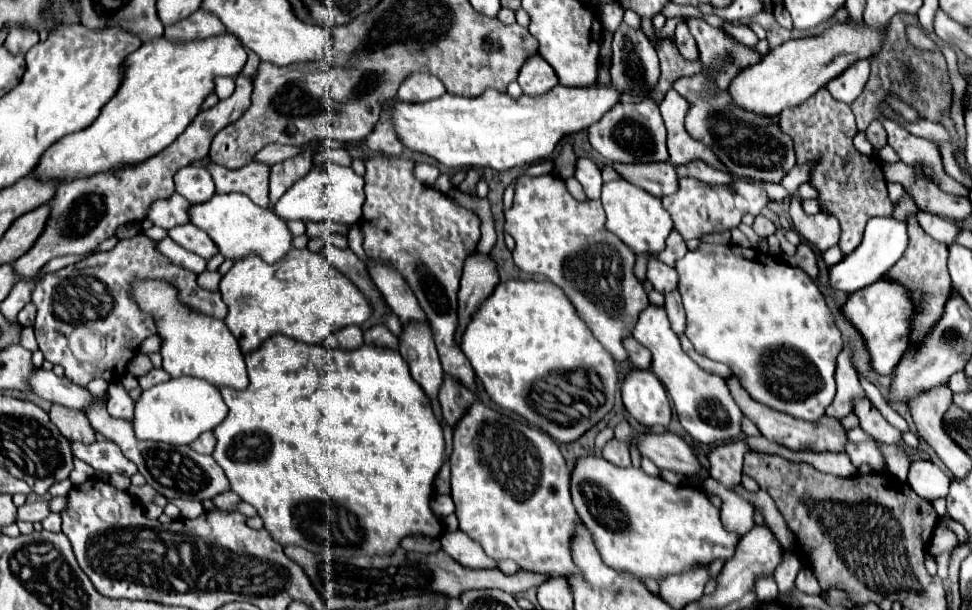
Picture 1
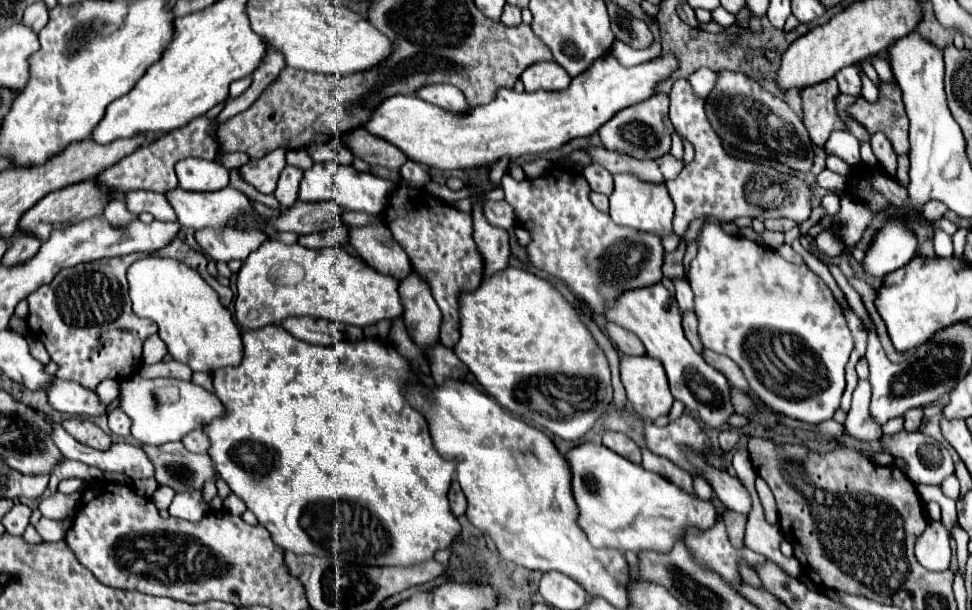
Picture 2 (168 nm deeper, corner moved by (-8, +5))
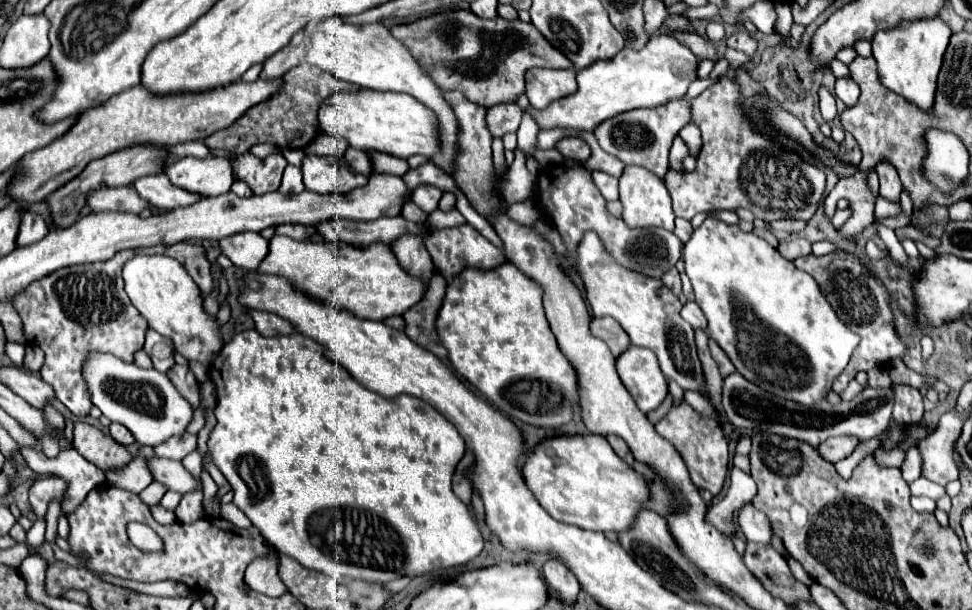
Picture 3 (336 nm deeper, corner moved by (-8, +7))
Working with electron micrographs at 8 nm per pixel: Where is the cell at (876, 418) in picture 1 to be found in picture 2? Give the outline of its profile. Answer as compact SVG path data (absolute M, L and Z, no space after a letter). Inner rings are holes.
M859 381L859 385L853 391L853 403L847 413L847 419L843 423L843 433L857 441L875 441L881 437L881 427L867 417L867 405L869 405L869 381Z

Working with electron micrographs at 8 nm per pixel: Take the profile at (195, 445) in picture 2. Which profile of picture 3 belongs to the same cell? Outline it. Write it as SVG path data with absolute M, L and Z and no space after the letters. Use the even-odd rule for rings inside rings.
M183 433L177 437L167 439L165 443L155 447L155 455L157 457L167 457L167 459L175 459L181 461L185 455L189 455L191 451L197 449L197 435L193 433Z

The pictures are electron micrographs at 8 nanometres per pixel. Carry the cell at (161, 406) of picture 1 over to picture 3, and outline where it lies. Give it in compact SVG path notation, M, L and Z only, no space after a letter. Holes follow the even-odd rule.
M91 353L83 377L91 391L93 405L99 407L107 419L125 425L141 445L157 447L169 437L185 433L193 419L191 403L179 395L167 375L155 369L141 369L133 363L123 363L109 353Z

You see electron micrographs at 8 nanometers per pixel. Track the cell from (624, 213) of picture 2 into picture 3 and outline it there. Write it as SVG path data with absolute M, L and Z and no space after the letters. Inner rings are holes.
M625 167L619 177L619 201L623 203L623 221L629 227L663 227L673 231L675 215L671 209L671 197L667 195L665 183L657 175L651 175L651 171L643 167Z

